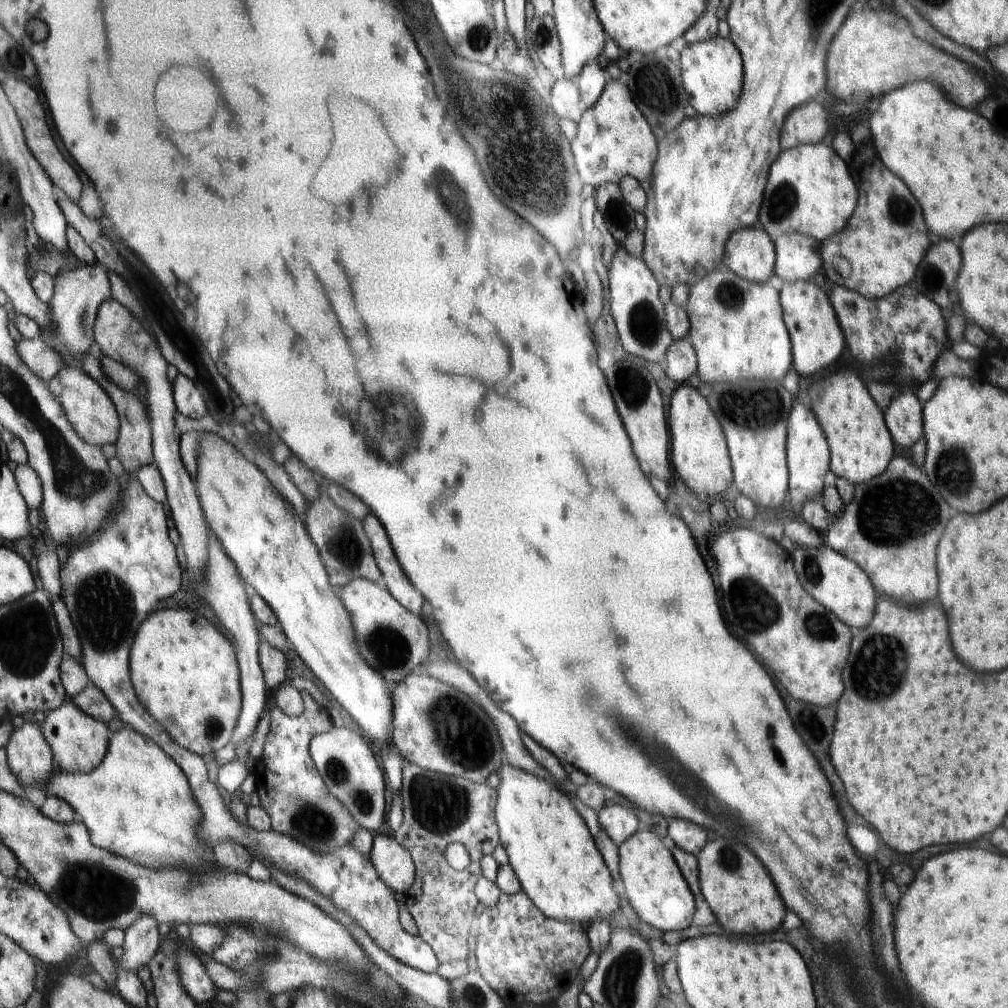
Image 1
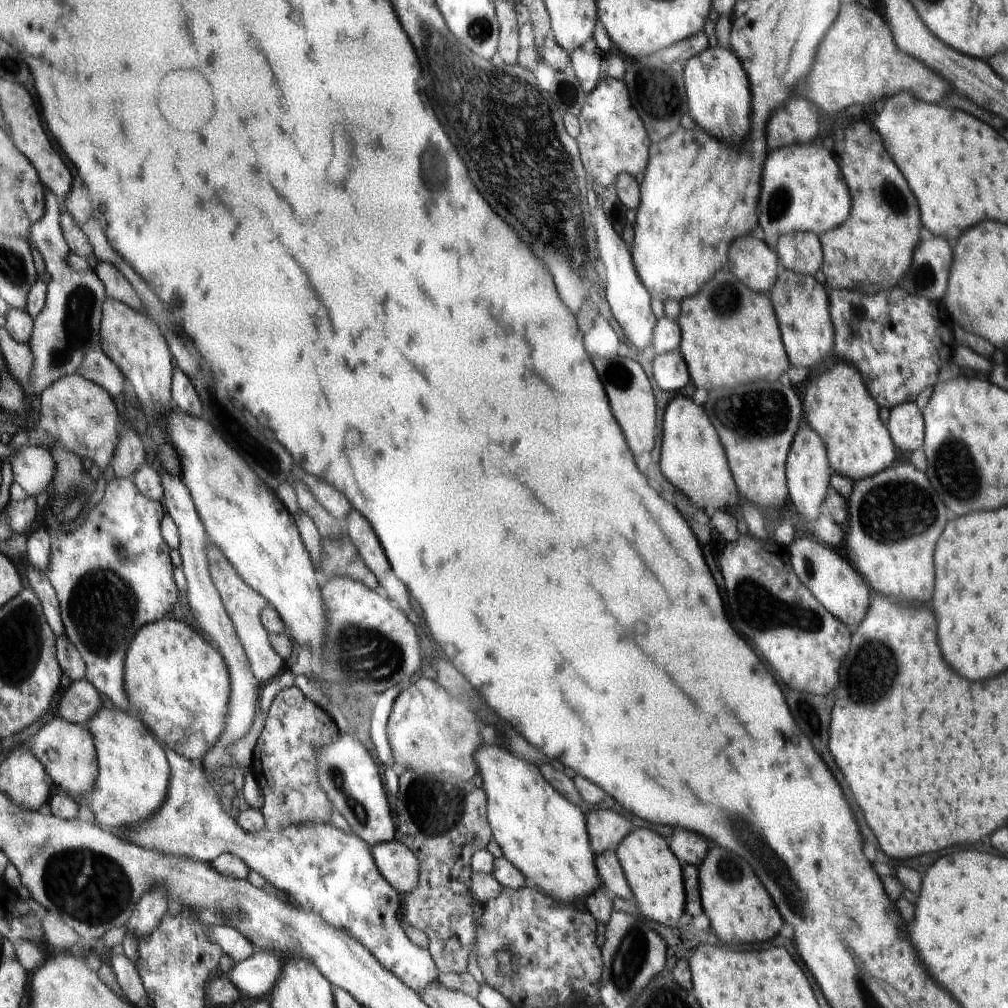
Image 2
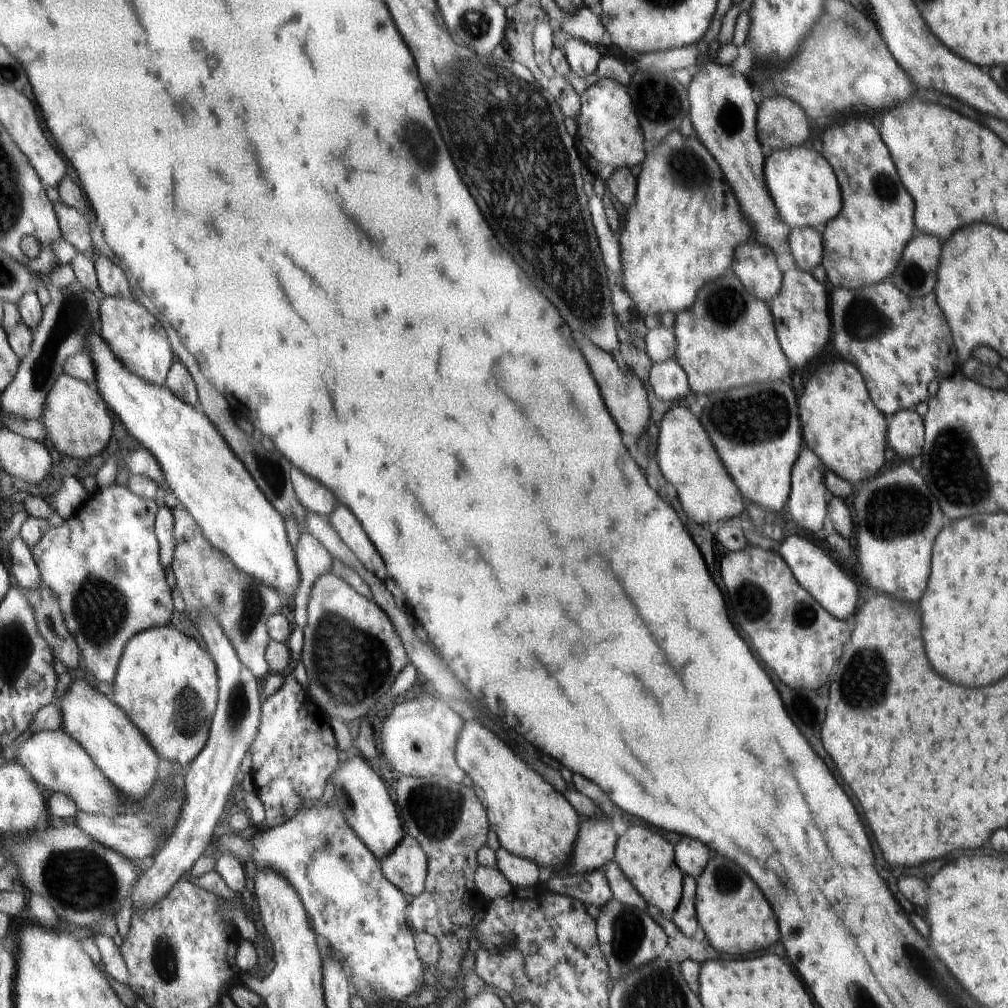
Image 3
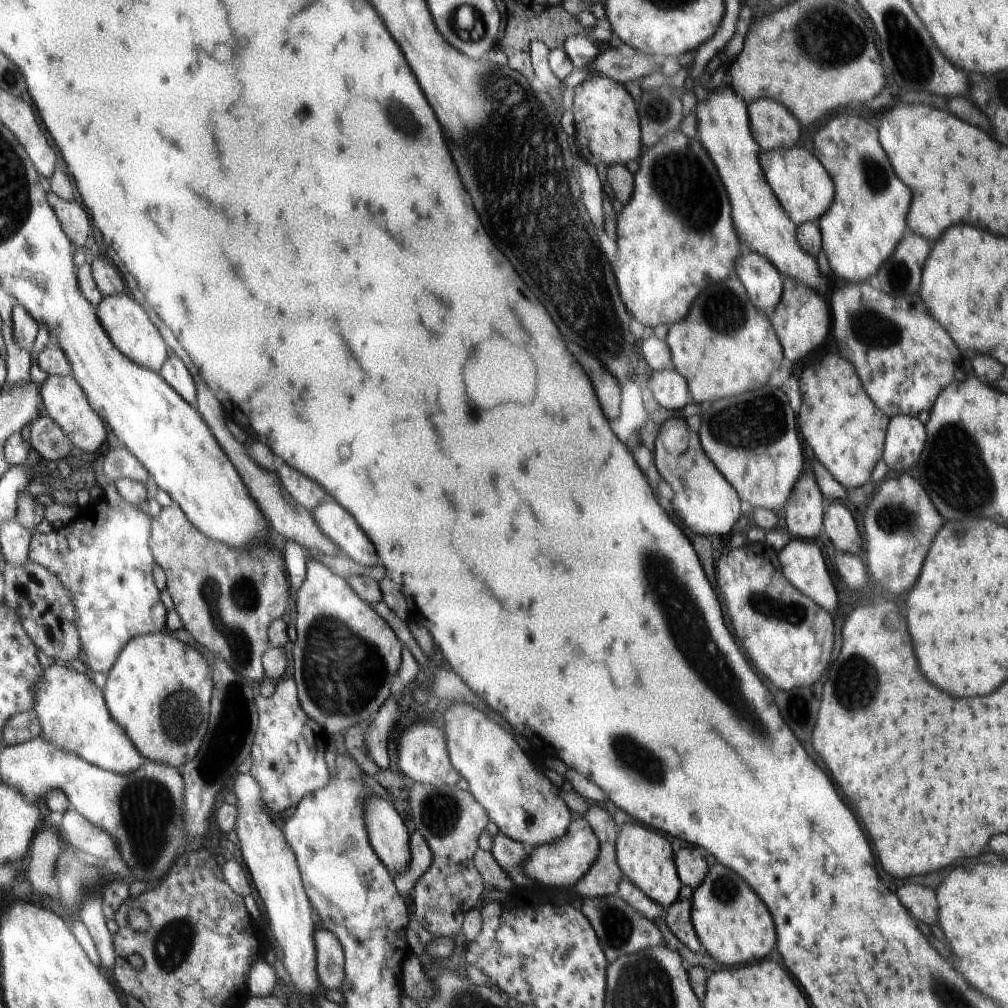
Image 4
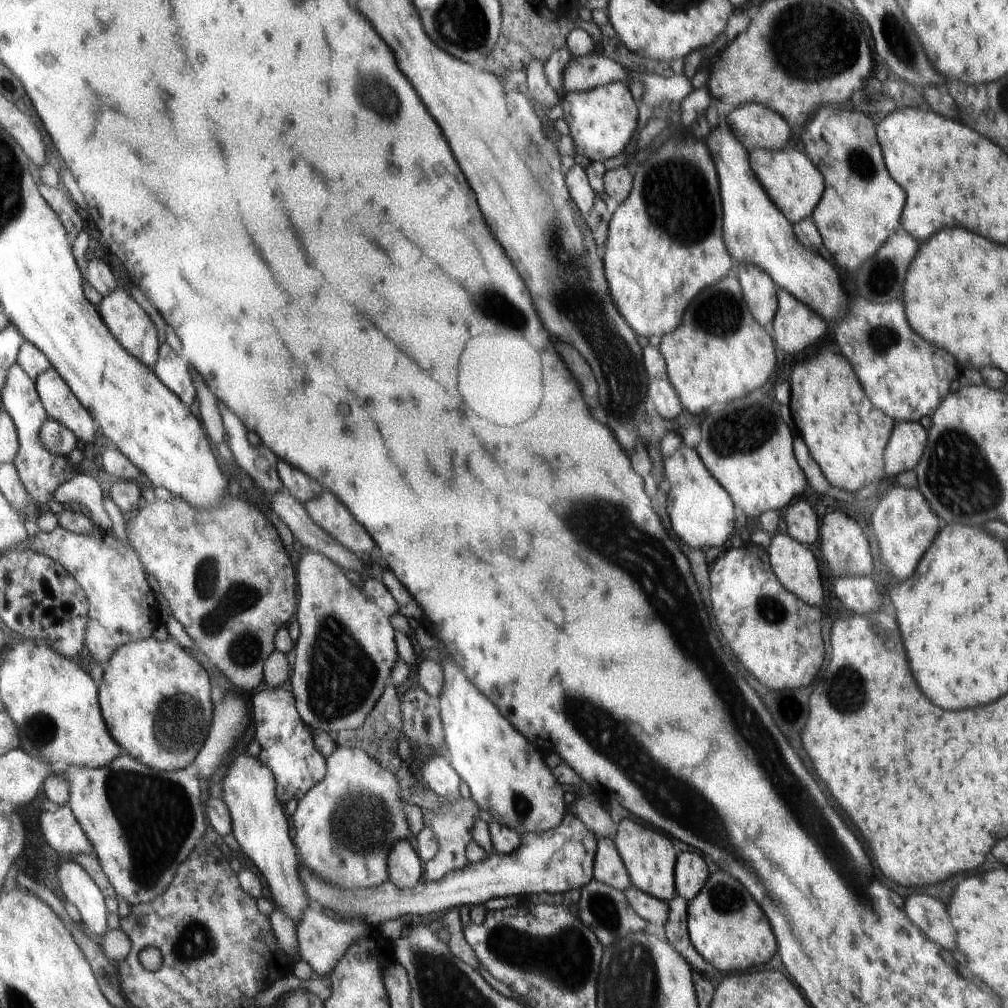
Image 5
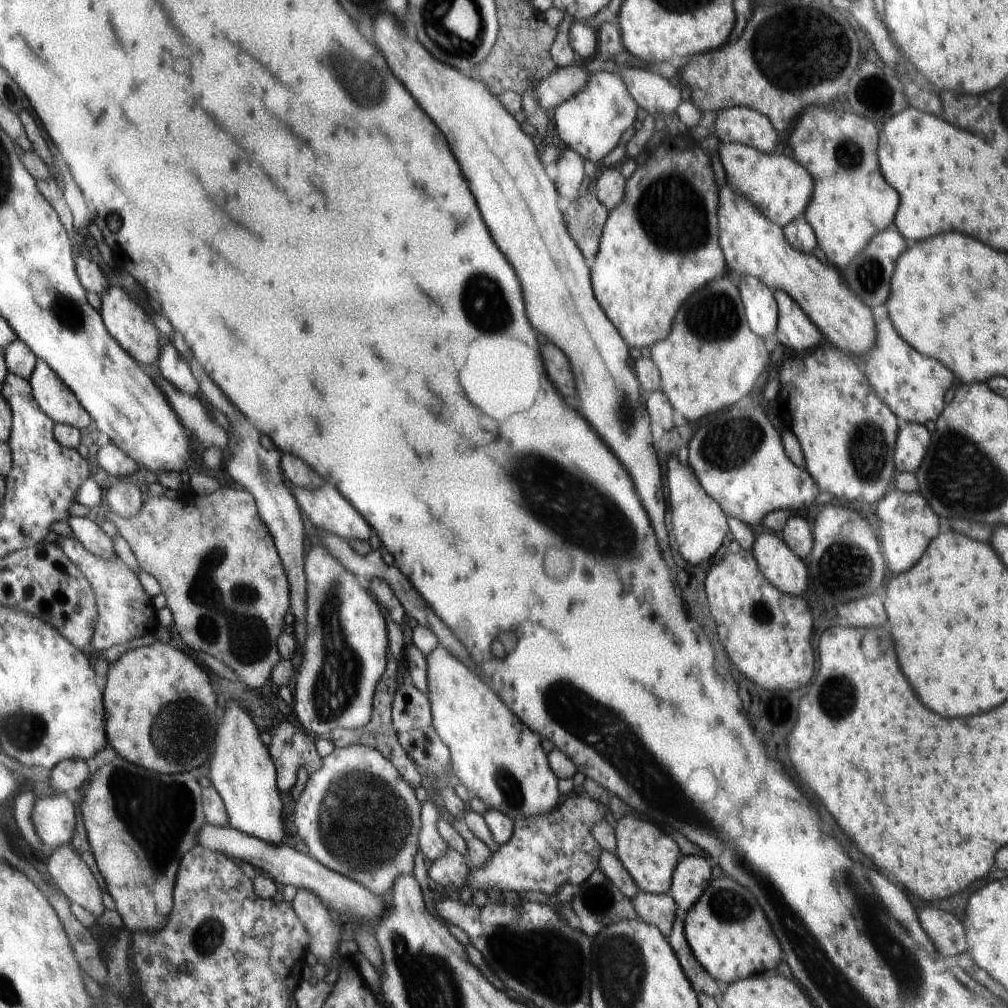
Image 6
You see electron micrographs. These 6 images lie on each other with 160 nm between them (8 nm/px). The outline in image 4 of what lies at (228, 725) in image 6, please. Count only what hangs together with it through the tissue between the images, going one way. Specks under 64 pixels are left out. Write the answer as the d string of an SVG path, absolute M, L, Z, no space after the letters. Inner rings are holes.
M240 773L235 778L231 790L236 795L237 823L234 833L239 843L243 860L252 882L254 882L259 899L264 902L266 914L266 928L268 939L272 940L274 948L283 958L284 968L288 973L292 990L296 998L305 998L305 994L312 994L318 988L317 949L314 934L314 920L312 920L312 904L308 894L304 894L305 885L301 878L295 852L287 841L282 830L272 824L270 812L262 807L263 788L261 784L248 773Z

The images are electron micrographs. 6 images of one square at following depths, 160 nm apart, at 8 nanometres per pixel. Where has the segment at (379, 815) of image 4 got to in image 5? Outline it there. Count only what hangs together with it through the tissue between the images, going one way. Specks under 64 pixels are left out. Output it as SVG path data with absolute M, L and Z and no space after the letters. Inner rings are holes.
M401 841L389 852L389 880L401 889L409 889L420 884L422 866L418 855L408 841Z

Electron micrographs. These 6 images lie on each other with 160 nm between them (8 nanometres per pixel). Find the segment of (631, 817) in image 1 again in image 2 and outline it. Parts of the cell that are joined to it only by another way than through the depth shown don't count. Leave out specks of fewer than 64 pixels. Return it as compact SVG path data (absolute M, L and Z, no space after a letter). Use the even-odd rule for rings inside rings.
M589 809L588 813L590 842L595 855L606 853L610 848L616 850L631 831L631 822L612 809Z

